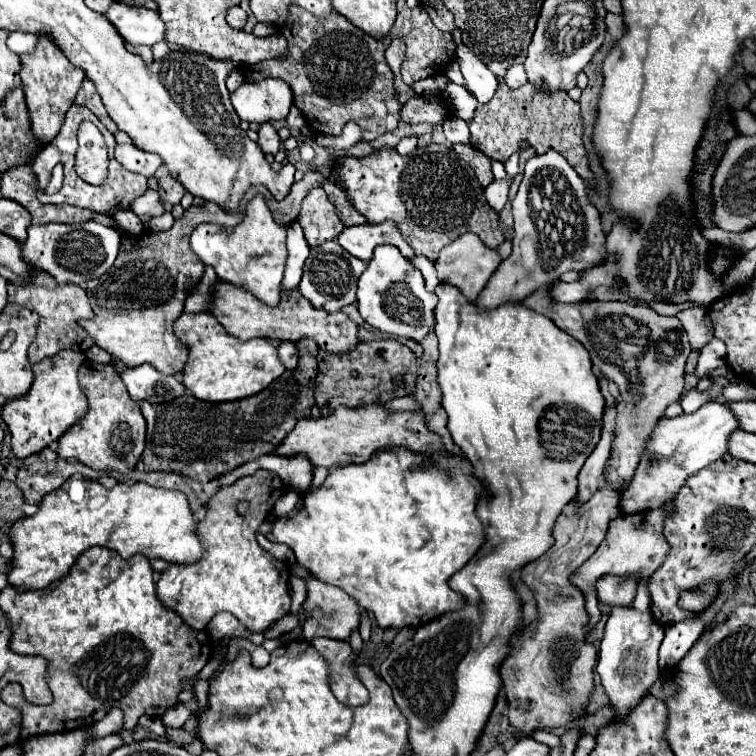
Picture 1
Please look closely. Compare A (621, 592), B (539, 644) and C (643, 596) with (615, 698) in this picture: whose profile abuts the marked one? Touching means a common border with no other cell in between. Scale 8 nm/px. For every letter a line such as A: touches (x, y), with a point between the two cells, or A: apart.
A: touches (620, 606)
B: touches (596, 659)
C: touches (639, 610)

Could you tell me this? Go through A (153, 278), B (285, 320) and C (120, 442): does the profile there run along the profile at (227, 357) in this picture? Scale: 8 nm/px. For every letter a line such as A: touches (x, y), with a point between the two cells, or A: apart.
A: touches (180, 341)
B: touches (234, 335)
C: apart

